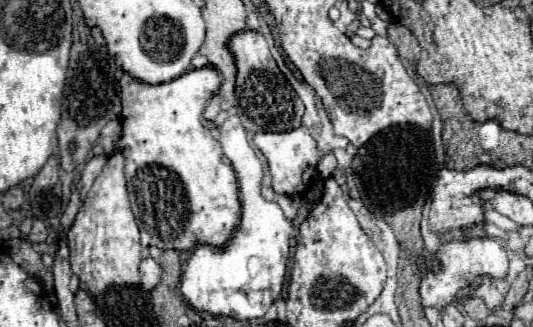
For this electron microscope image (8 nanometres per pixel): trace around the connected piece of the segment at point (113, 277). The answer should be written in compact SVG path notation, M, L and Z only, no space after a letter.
M115 152L109 156L103 172L97 176L91 192L87 194L87 200L83 202L69 234L67 234L67 242L69 242L69 248L71 248L71 266L75 274L79 274L81 283L85 284L85 288L91 292L91 294L101 294L105 292L109 286L131 286L131 284L139 284L139 264L141 260L145 258L153 258L159 266L161 266L161 258L165 252L171 252L173 249L161 250L156 246L143 246L139 242L139 228L137 228L137 222L135 222L135 216L131 212L131 206L129 206L129 196L127 196L127 178L123 176L123 166L125 166L125 160L123 160L123 154L121 152Z

